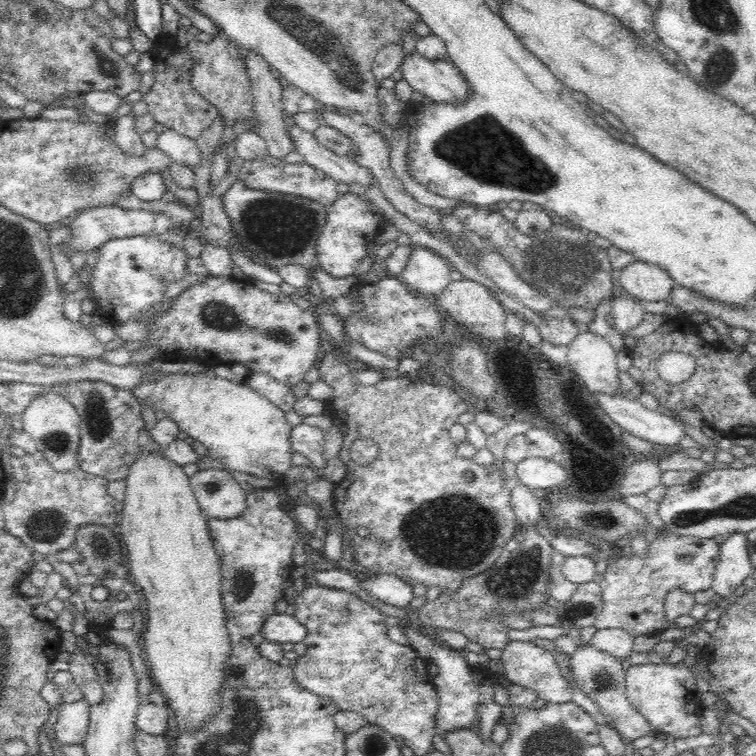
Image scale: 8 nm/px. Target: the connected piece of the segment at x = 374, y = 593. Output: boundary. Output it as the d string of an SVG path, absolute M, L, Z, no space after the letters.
M376 575L361 586L376 600L396 608L407 609L413 598L411 586L393 575Z

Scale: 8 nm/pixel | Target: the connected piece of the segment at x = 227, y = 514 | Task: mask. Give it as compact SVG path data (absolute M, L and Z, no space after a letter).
M225 469L200 470L190 478L190 487L207 520L240 518L246 510L247 492Z

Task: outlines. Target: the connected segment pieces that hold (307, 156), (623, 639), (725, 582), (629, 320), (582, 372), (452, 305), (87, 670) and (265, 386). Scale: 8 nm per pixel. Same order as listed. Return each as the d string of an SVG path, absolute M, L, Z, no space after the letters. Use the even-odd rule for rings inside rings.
M298 125L287 126L290 138L303 160L316 170L322 171L337 183L358 182L366 190L370 184L377 184L374 175L363 166L360 166L352 156L340 156L331 150L325 149L316 141L313 133L300 129Z
M597 629L588 644L619 661L628 660L633 651L633 636L622 629Z
M736 532L719 544L719 560L711 586L717 599L733 598L734 590L754 571L745 538L746 534Z
M613 270L613 296L615 297L611 300L611 316L614 318L614 330L618 334L626 334L626 332L630 332L632 328L635 328L642 322L646 312L640 304L624 293L618 282L618 276L620 276L620 271Z
M589 330L579 332L567 346L567 365L580 376L586 395L609 395L620 388L616 354L604 337Z
M471 280L452 281L435 299L436 304L444 308L444 312L456 320L461 327L474 334L476 338L500 340L508 337L505 332L505 310L487 286Z
M74 651L67 654L68 670L72 673L79 686L83 699L90 705L96 706L104 696L102 685L99 683L96 669L86 657L86 653Z
M249 373L246 384L256 392L264 395L274 406L280 407L284 412L290 412L298 400L287 384L274 380L264 373Z

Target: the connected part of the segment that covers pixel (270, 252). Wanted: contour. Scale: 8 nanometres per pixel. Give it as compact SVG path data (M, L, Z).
M237 180L230 188L226 188L221 196L222 206L232 227L232 242L242 248L254 262L265 264L271 269L279 269L287 264L297 264L307 269L318 266L316 258L317 240L320 230L326 224L326 209L319 202L291 194L273 193L256 190Z

